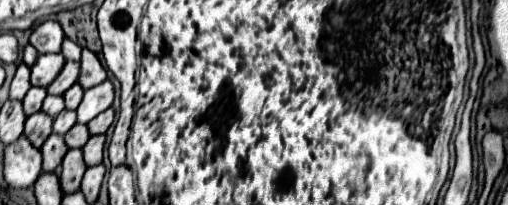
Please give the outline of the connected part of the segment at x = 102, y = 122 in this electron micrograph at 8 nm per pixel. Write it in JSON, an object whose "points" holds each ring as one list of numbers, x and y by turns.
{"points":[[107,109,107,111,99,113,95,119,91,119,87,127,89,127,91,135,107,133,107,129,109,129,109,127,111,127,111,123,113,123,113,119,115,119,115,109]]}

